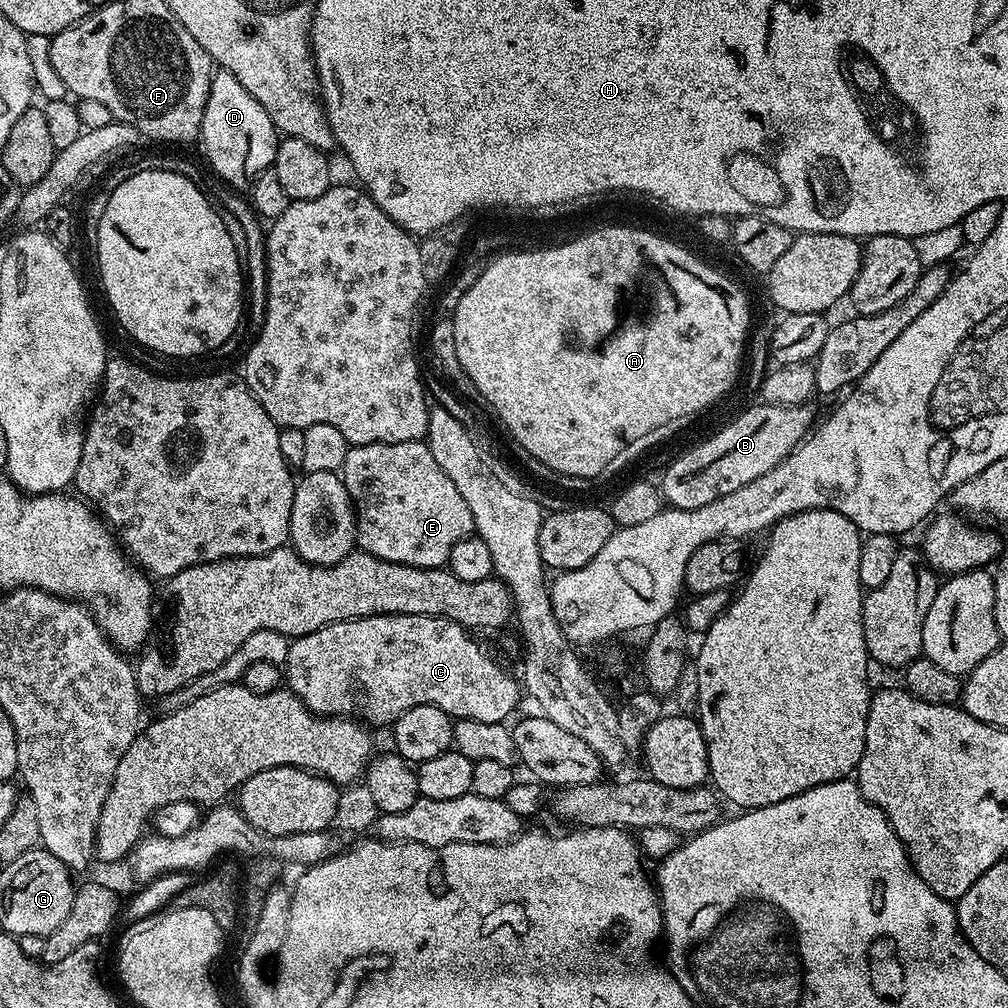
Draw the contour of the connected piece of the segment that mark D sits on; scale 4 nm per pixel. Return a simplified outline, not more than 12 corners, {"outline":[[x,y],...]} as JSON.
{"outline":[[223,70],[198,137],[208,164],[247,189],[276,162],[266,109]]}

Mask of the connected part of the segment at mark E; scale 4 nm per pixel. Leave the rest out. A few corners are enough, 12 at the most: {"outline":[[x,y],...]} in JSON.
{"outline":[[424,440],[353,444],[355,547],[442,568],[474,518]]}

